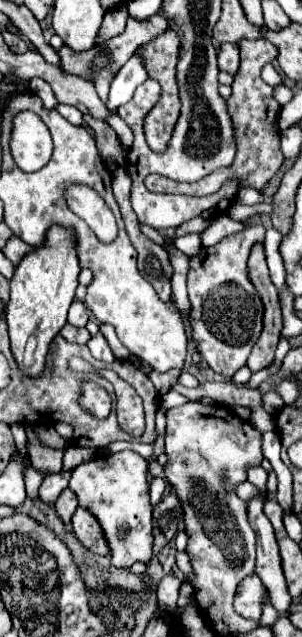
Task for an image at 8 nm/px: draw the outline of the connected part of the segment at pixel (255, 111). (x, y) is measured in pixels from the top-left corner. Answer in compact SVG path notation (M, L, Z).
M265 37L259 39L243 39L239 41L241 49L241 65L235 73L233 81L233 95L229 97L229 115L233 119L233 129L237 137L237 157L235 163L229 168L215 171L197 182L182 183L157 174L148 175L145 178L145 185L153 193L179 194L191 196L206 196L215 193L229 179L239 183L239 189L253 187L257 191L263 191L263 187L269 183L269 179L279 171L283 165L283 155L279 149L279 131L275 127L275 121L279 117L281 105L273 101L273 87L269 87L261 79L261 67L269 61L273 61L279 55L279 49L265 41Z

